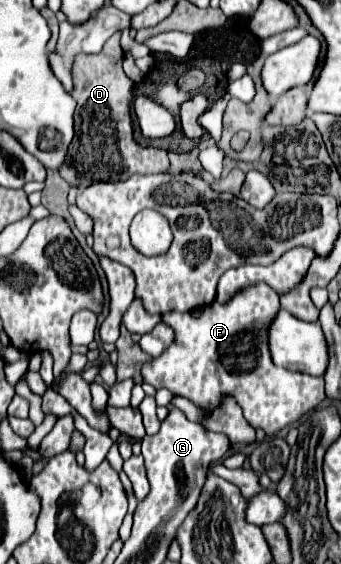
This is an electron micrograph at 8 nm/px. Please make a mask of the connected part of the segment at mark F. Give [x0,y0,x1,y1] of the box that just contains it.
[142,284,324,436]

